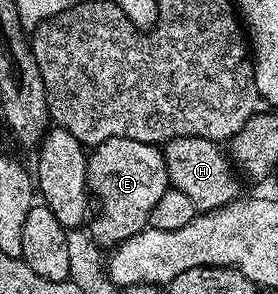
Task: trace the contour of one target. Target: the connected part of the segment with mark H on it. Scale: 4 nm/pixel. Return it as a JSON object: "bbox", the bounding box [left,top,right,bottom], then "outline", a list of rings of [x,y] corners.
{"bbox":[162,138,240,212],"outline":[[[172,138],[162,147],[168,183],[193,200],[196,211],[206,212],[228,206],[240,197],[240,179],[224,147],[208,138]]]}

